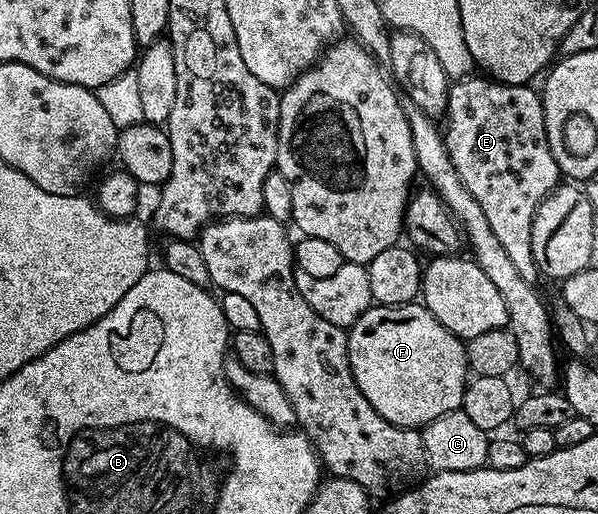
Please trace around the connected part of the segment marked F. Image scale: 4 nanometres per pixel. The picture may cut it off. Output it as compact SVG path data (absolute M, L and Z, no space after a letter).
M413 303L410 305L386 305L373 304L371 309L366 310L358 320L347 330L348 335L348 358L350 359L350 367L354 379L358 383L358 387L362 391L362 395L366 395L366 399L370 403L370 407L374 407L374 411L378 411L378 415L382 415L382 419L386 419L390 423L394 423L403 429L420 429L431 423L434 419L438 419L447 413L457 412L463 403L464 391L470 382L470 370L468 367L468 350L465 342L461 338L455 337L450 331L446 331L446 327L442 327L442 323L438 323L438 319L434 319L434 315L425 309L423 304Z

